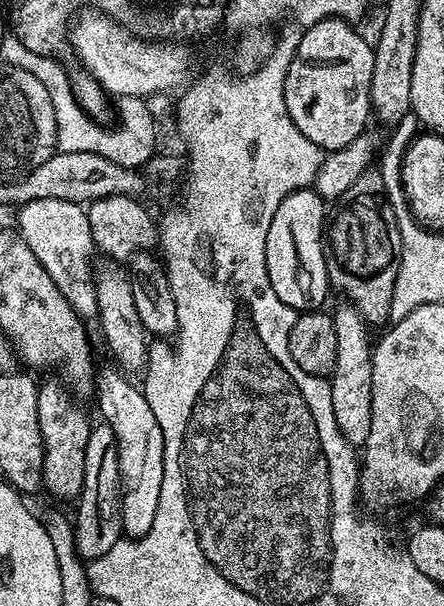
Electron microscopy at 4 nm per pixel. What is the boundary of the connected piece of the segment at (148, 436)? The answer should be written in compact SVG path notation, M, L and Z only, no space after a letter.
M100 367L93 385L94 395L99 395L99 412L102 423L110 426L117 438L117 454L121 462L123 479L123 531L128 537L138 538L149 534L153 518L157 518L157 502L161 498L163 481L163 451L165 442L161 426L149 407L142 387L127 381L118 367Z

